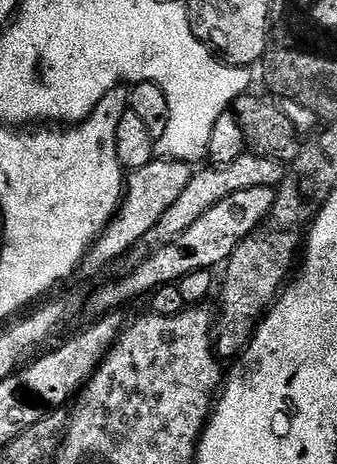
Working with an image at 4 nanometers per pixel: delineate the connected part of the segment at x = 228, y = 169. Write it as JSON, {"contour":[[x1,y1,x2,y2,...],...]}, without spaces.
{"contour":[[249,152,242,154,240,160,232,160,232,164,207,165,205,169,202,171,199,169,194,173,192,180,188,180,188,188,184,188,184,193,178,197,176,204,172,204,172,208,168,208,168,212,160,216,156,228,152,228,152,232,146,234,144,242,145,245,148,244,147,247,157,248,167,242,176,242,180,232,188,232,188,228,192,228,192,224,196,224,196,220,200,220,200,216,208,212,208,208,213,208,215,204,220,204,220,200,232,196,232,192,244,192,244,188,264,188,265,186,277,188,288,173,283,163]]}

